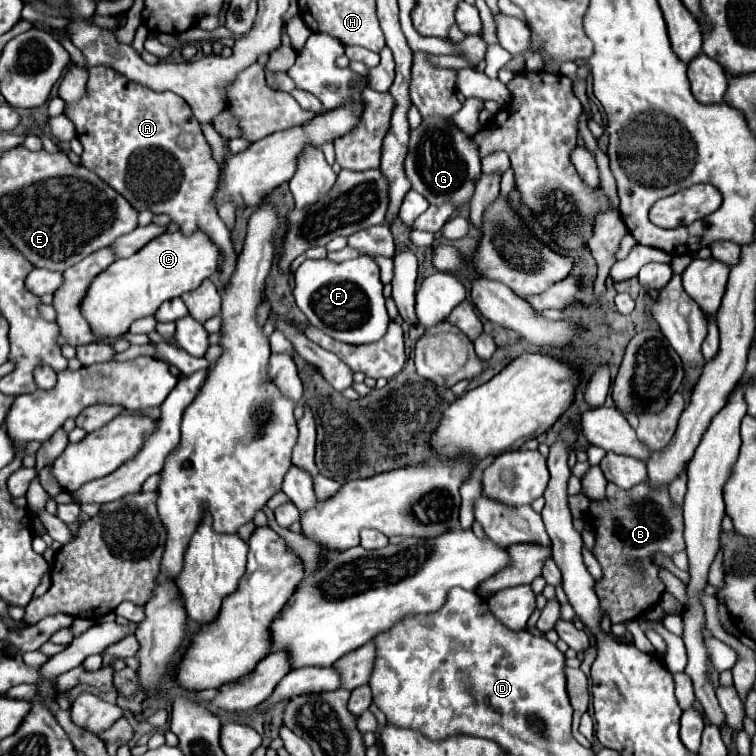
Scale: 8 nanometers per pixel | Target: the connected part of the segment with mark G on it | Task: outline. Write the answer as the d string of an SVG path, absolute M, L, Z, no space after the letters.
M425 117L417 129L411 129L405 173L411 189L421 193L431 205L443 205L447 201L463 205L469 201L475 181L481 175L481 157L477 145L473 145L473 137L465 137L451 119Z

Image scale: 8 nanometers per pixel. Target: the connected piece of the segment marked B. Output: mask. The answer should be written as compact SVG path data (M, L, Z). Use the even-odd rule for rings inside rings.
M645 481L627 491L607 483L605 499L591 501L587 515L595 531L593 555L603 569L603 577L595 583L599 605L611 617L611 623L637 619L647 609L655 607L661 593L665 593L665 583L659 579L655 555L663 553L673 557L675 553L685 551L683 509L673 505L667 489L649 489ZM631 559L643 559L647 575L635 573L629 567Z

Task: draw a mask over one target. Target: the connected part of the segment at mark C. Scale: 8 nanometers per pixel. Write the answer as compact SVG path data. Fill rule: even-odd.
M163 233L145 247L141 247L129 259L117 259L107 271L101 271L89 285L85 301L81 301L81 315L89 321L97 339L119 339L131 323L139 317L153 315L163 301L181 297L211 277L219 265L219 249L209 241L205 233L193 233L191 237L177 233Z

